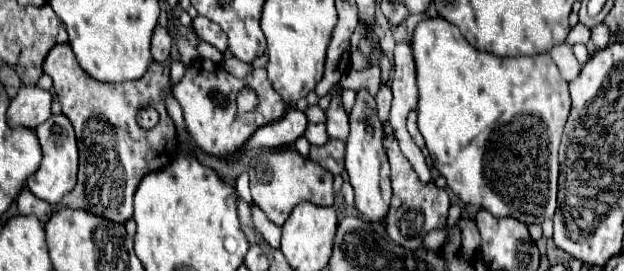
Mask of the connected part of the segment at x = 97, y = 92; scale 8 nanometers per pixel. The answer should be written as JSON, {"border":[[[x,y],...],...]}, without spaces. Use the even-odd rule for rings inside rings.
{"border":[[[67,43],[63,45],[55,45],[43,63],[43,73],[47,73],[53,79],[53,89],[55,95],[61,103],[61,111],[63,115],[71,121],[75,135],[77,135],[77,147],[79,147],[79,177],[77,177],[77,185],[71,193],[67,193],[57,205],[55,211],[69,207],[69,209],[83,209],[89,211],[93,215],[105,217],[113,223],[125,223],[133,217],[133,195],[137,185],[141,183],[141,179],[151,173],[151,171],[159,171],[163,167],[167,167],[175,157],[177,157],[177,131],[175,131],[175,123],[173,119],[167,115],[165,111],[165,103],[163,103],[163,91],[169,85],[169,67],[153,61],[147,69],[147,73],[141,79],[135,81],[125,81],[125,83],[103,83],[103,81],[95,81],[91,79],[77,63],[71,47]],[[143,105],[153,105],[159,113],[159,123],[145,131],[137,125],[137,113]]]}

